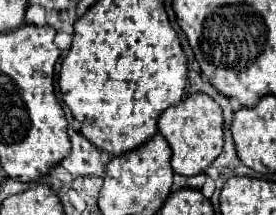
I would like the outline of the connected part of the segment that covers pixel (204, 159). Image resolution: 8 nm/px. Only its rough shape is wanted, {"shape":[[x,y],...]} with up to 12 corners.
{"shape":[[205,93],[159,119],[175,173],[203,173],[223,151],[223,113]]}

